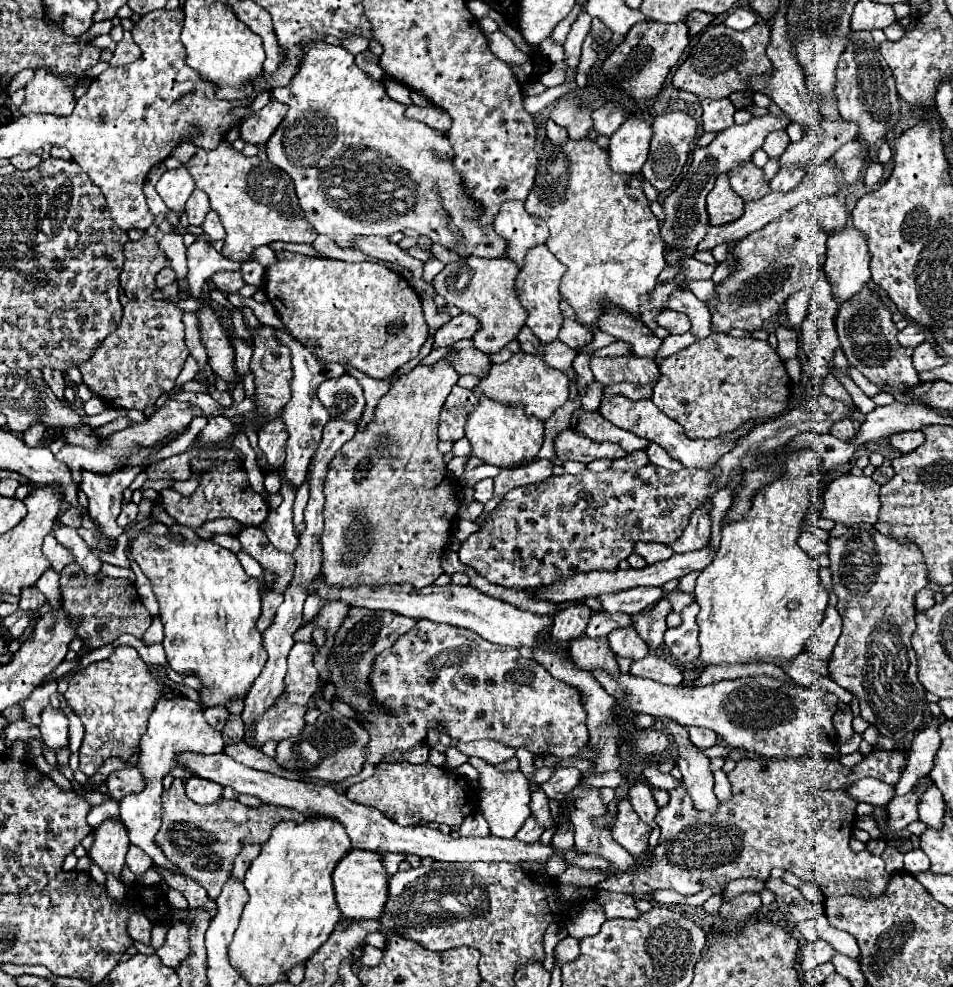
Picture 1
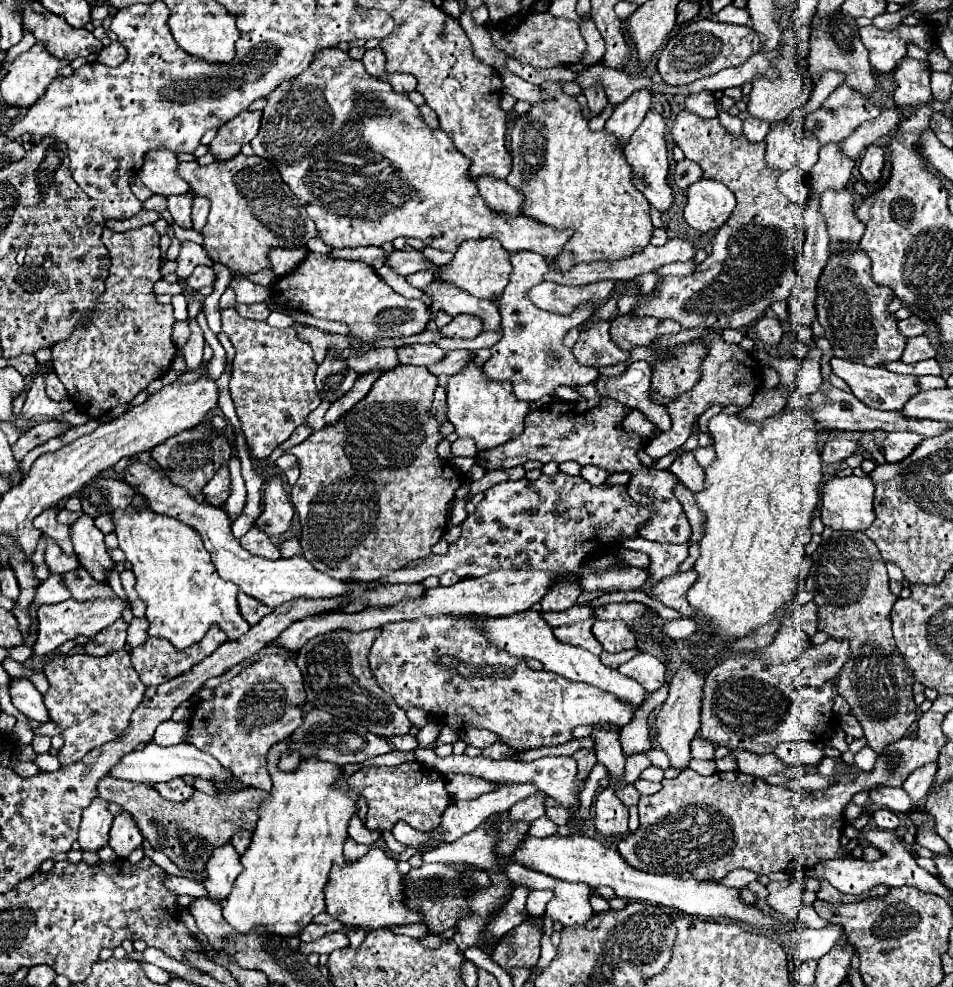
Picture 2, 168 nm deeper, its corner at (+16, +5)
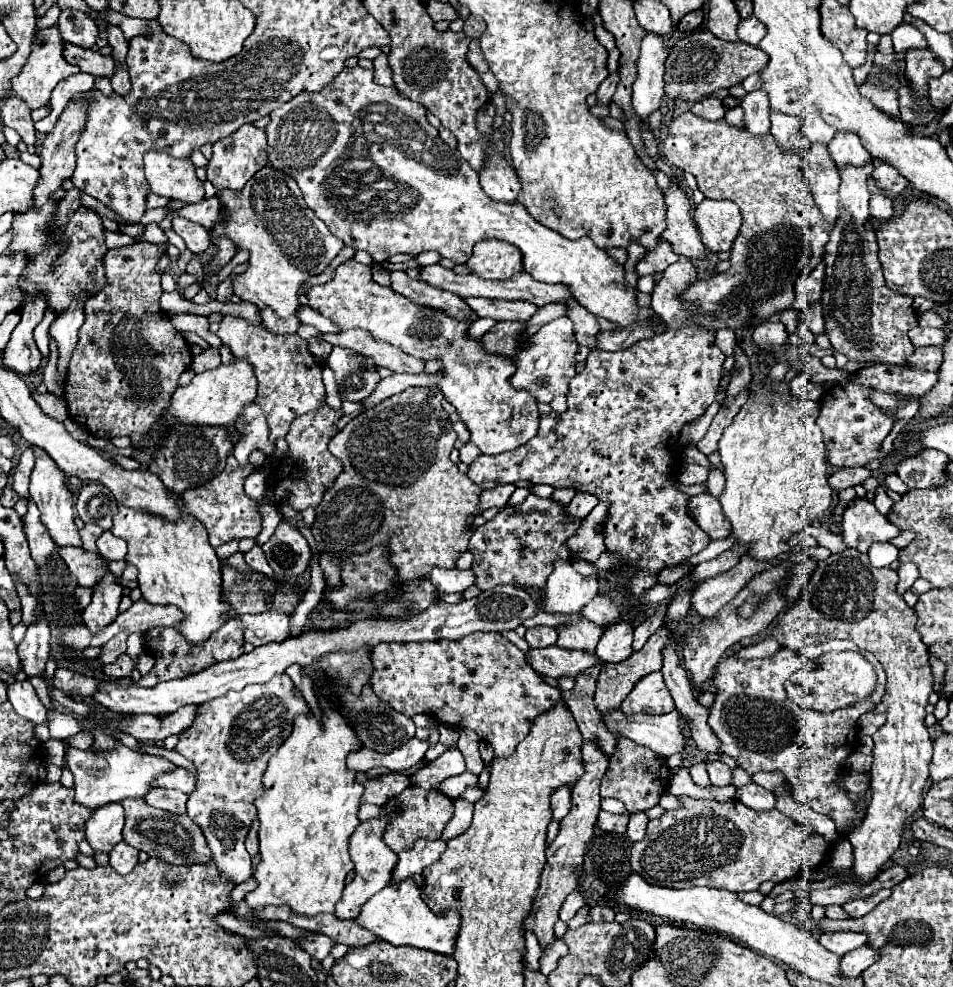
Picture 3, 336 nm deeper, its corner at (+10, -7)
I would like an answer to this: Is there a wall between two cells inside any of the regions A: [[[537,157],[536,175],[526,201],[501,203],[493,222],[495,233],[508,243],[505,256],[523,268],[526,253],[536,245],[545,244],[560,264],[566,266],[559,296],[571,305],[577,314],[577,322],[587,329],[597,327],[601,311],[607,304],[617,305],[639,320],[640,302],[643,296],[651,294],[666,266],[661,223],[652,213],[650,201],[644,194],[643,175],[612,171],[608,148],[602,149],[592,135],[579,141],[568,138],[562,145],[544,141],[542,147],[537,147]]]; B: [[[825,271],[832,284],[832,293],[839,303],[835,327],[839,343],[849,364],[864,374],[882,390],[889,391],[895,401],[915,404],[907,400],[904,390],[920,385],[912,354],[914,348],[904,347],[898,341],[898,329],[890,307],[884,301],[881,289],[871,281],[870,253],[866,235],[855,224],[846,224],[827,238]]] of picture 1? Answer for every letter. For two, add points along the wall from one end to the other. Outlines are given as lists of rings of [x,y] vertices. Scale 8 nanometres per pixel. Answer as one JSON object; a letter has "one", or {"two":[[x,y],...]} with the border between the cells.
{"A":{"two":[[525,202],[524,207],[526,210],[536,214],[545,222],[548,232],[545,243]]},"B":{"two":[[870,280],[850,298],[839,304]]}}

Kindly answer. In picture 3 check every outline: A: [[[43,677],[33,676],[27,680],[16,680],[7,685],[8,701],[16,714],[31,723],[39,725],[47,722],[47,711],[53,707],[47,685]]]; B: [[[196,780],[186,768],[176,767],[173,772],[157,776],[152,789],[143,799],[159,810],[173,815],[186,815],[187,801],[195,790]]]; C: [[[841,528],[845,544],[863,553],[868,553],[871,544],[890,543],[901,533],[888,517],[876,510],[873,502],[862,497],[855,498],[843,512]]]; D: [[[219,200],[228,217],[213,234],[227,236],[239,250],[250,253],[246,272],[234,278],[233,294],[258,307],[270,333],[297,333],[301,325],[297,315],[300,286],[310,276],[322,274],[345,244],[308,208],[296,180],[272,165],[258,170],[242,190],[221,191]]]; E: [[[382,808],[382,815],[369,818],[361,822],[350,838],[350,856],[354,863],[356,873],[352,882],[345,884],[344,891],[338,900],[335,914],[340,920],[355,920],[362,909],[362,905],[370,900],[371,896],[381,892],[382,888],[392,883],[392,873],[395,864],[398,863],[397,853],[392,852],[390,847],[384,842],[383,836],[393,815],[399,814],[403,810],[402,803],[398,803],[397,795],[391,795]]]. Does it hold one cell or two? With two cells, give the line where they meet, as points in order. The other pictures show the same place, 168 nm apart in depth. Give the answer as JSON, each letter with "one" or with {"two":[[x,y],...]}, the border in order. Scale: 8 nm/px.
{"A":{"two":[[27,678],[33,686],[39,701],[47,710]]},"B":{"two":[[153,787],[177,789],[188,796]]},"C":"one","D":"one","E":"one"}

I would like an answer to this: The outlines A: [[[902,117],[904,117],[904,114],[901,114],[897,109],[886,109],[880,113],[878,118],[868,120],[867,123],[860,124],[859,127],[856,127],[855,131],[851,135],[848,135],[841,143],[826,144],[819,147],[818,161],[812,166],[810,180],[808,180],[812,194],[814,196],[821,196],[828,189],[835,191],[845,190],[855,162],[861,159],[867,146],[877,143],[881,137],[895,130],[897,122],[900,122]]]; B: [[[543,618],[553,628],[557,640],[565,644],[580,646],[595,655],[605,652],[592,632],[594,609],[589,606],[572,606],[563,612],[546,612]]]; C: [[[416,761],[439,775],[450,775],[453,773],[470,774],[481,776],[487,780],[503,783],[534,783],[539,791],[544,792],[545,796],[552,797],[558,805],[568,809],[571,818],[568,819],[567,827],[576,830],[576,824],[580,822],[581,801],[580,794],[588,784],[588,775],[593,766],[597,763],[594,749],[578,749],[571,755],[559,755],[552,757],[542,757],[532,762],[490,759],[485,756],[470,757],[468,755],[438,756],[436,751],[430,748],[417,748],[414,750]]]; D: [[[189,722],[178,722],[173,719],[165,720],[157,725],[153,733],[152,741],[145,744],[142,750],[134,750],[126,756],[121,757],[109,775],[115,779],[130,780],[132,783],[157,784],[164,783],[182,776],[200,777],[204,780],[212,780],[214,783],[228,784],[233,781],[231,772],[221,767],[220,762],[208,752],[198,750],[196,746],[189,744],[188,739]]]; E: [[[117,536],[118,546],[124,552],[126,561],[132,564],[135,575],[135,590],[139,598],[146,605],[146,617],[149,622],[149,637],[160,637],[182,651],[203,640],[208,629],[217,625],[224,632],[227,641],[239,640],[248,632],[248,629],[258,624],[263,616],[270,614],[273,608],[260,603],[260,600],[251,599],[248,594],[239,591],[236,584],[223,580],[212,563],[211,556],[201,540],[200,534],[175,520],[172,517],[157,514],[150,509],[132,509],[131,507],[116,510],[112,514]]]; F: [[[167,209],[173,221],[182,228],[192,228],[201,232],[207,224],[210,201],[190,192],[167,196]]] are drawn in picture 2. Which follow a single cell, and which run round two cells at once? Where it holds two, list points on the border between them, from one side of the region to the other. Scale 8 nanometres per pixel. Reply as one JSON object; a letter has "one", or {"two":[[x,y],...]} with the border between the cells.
{"A":{"two":[[841,143],[840,151],[855,161]]},"B":{"two":[[593,619],[558,625],[553,629]]},"C":{"two":[[571,754],[571,758],[576,763],[578,776],[580,778],[587,777]]},"D":{"two":[[186,741],[171,745],[160,745],[153,741],[151,742]]},"E":{"two":[[239,591],[236,596],[239,614],[251,626]]},"F":{"two":[[193,195],[190,211],[192,227]]}}

